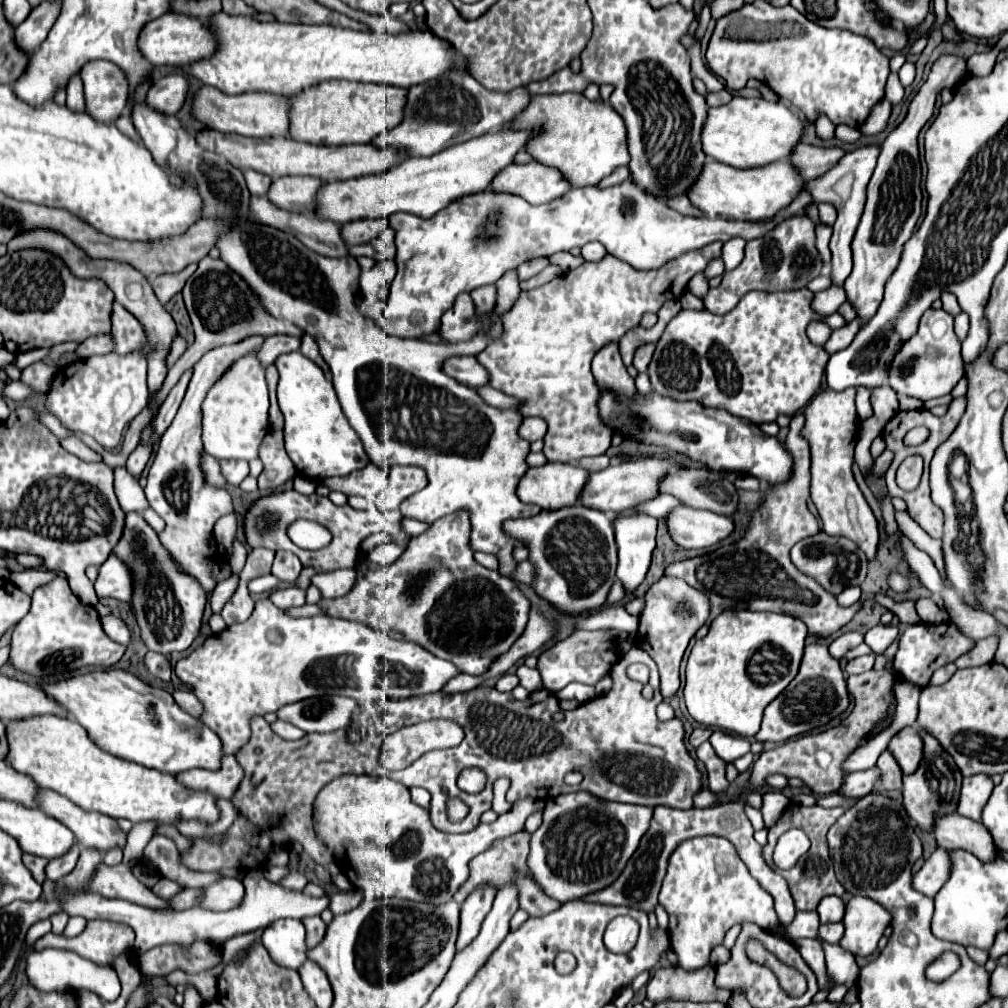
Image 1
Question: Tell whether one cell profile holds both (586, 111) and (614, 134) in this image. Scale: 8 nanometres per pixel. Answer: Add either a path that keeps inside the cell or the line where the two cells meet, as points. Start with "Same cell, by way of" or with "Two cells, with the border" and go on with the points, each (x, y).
Same cell, by way of (597, 127)

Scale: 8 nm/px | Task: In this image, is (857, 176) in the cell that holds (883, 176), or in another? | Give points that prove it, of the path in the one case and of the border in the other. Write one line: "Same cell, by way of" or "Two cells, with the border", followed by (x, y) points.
Two cells, with the border (852, 256), (850, 245), (864, 212), (866, 189), (881, 153), (880, 146)

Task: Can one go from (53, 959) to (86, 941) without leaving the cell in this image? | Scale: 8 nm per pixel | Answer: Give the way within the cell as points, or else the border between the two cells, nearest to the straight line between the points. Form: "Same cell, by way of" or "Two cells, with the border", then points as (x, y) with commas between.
Two cells, with the border (36, 948), (45, 949), (51, 947), (65, 949), (99, 966), (113, 967)

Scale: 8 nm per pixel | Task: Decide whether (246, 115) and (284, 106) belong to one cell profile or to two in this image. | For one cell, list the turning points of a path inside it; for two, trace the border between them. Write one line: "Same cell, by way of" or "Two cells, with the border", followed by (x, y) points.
Same cell, by way of (265, 111)

